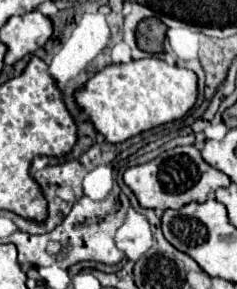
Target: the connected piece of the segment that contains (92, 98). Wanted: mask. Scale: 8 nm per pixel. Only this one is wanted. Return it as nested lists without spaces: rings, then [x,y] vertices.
[[[146,57],[146,59],[130,61],[124,65],[108,65],[102,71],[98,71],[84,85],[82,91],[76,91],[76,103],[88,113],[96,131],[102,133],[108,143],[122,143],[134,135],[140,135],[142,131],[148,131],[152,127],[158,127],[158,125],[184,117],[194,107],[196,97],[198,97],[196,73],[190,69],[168,65],[166,61],[162,61],[158,57]]]

